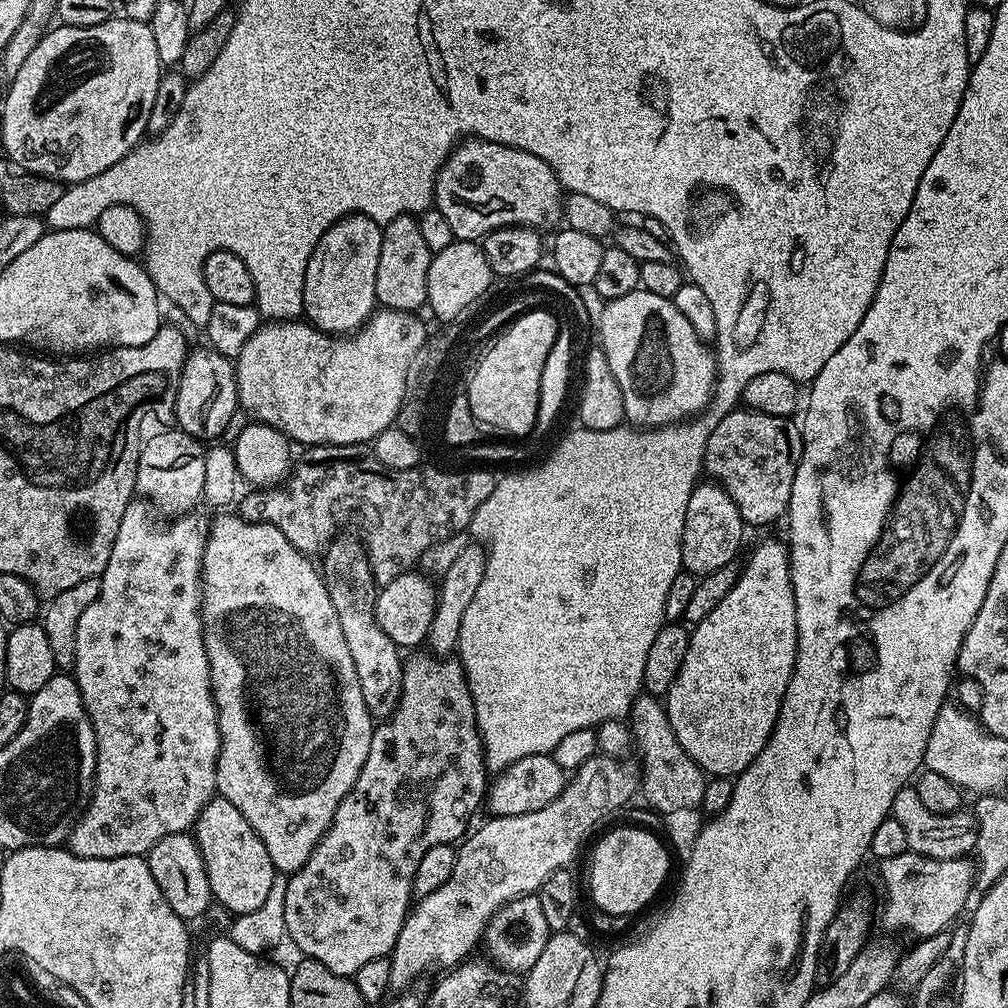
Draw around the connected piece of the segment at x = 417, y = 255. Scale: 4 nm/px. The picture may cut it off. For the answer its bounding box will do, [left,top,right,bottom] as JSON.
[376,215,433,313]

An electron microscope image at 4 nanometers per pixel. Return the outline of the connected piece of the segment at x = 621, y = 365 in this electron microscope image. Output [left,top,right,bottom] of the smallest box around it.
[598,290,716,428]

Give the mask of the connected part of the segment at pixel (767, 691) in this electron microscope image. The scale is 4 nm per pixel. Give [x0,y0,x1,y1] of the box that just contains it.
[666,539,798,778]

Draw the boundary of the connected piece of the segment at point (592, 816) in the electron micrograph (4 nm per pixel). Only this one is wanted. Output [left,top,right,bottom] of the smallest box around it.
[390,755,637,992]

